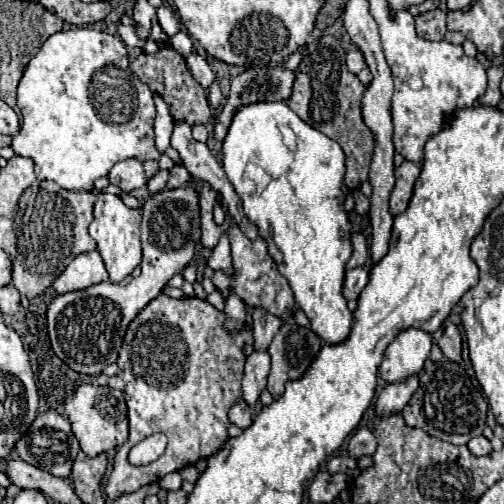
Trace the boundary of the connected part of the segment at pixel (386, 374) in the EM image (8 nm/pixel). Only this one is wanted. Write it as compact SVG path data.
M420 328L402 330L394 342L384 350L380 374L386 382L400 382L412 374L418 374L430 354L432 338Z

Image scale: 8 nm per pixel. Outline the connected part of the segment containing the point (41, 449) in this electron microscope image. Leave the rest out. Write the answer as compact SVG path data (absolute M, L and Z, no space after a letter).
M54 410L38 414L36 420L32 422L32 426L28 428L28 432L16 442L16 452L20 454L20 458L24 462L28 462L40 470L46 470L54 476L70 476L72 460L76 458L78 450L80 450L80 446L78 446L76 436L70 430L70 422Z

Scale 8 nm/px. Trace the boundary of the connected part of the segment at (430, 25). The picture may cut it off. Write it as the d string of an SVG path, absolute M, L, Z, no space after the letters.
M434 8L416 16L416 32L426 40L442 40L446 34L446 10Z

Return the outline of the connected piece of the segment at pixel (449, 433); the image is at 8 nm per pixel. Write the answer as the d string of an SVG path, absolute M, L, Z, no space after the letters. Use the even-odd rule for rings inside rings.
M428 362L420 374L420 388L414 392L402 414L406 424L426 430L430 436L448 440L452 444L468 444L474 436L480 436L486 426L488 404L484 394L474 388L466 370L456 362Z

